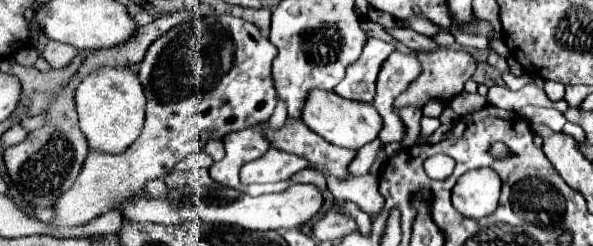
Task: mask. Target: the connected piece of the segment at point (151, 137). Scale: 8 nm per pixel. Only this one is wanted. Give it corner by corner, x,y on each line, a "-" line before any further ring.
196,16
196,18
184,22
184,24
176,26
176,28
170,28
164,36
160,36
156,42
152,42
152,46
148,48
148,52
146,52
146,56
144,56
144,60
140,64
138,76
140,76
140,82
144,86
146,100
148,100
146,102
146,122
144,122
144,130
142,130
140,138
128,150
124,150
122,154
104,154
104,152
98,152
98,150
90,150
88,156
86,156
86,162
82,166
82,172
80,172
80,176
76,180
76,184
56,200
56,204
54,204
56,220
52,224
54,226
80,226
80,224
88,224
90,220
98,218
100,214
112,210
116,204
120,204
120,200
130,198
136,192
140,192
148,180
164,178
182,158
186,158
190,152
202,148
206,140
220,140
224,134
228,134
232,130
244,130
244,128
256,126
260,122
268,122
268,118
272,116
272,110
276,106
276,90
274,90
272,76
270,76
270,64
272,64
272,60
274,60
276,54
278,54
278,50
270,44
268,38
260,36
260,30
254,24
250,24
250,22
242,20
242,18
234,18
234,16

